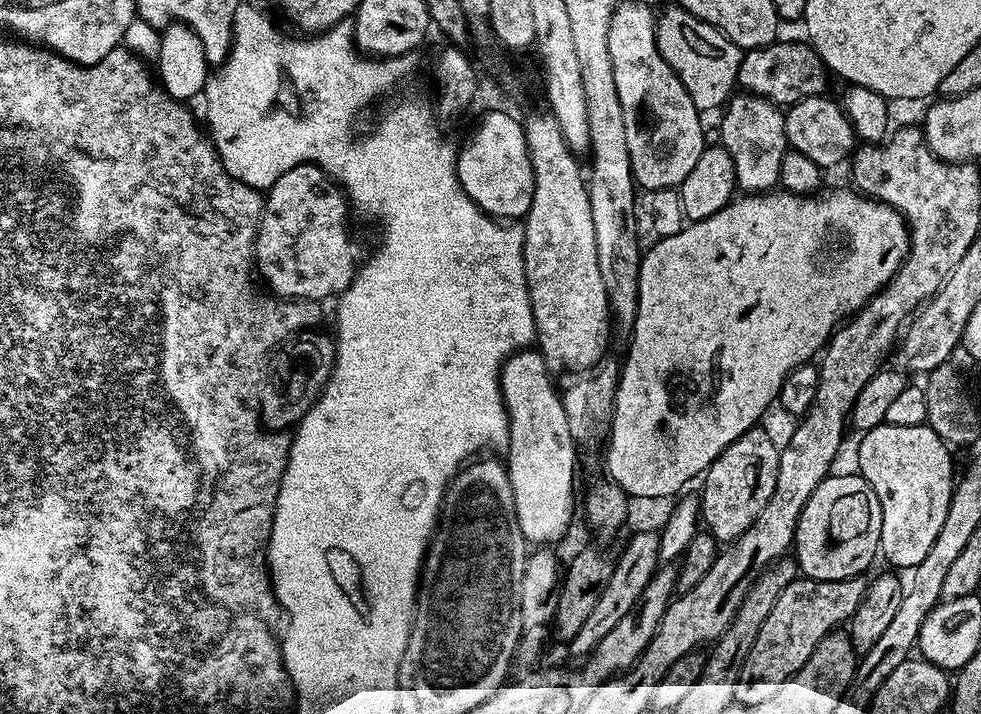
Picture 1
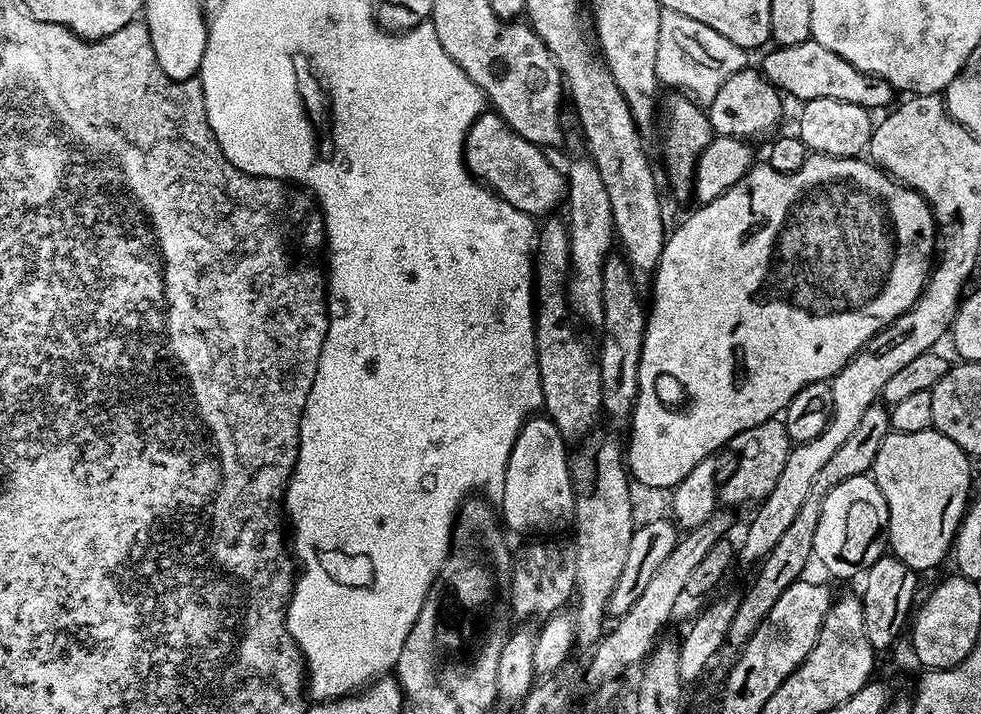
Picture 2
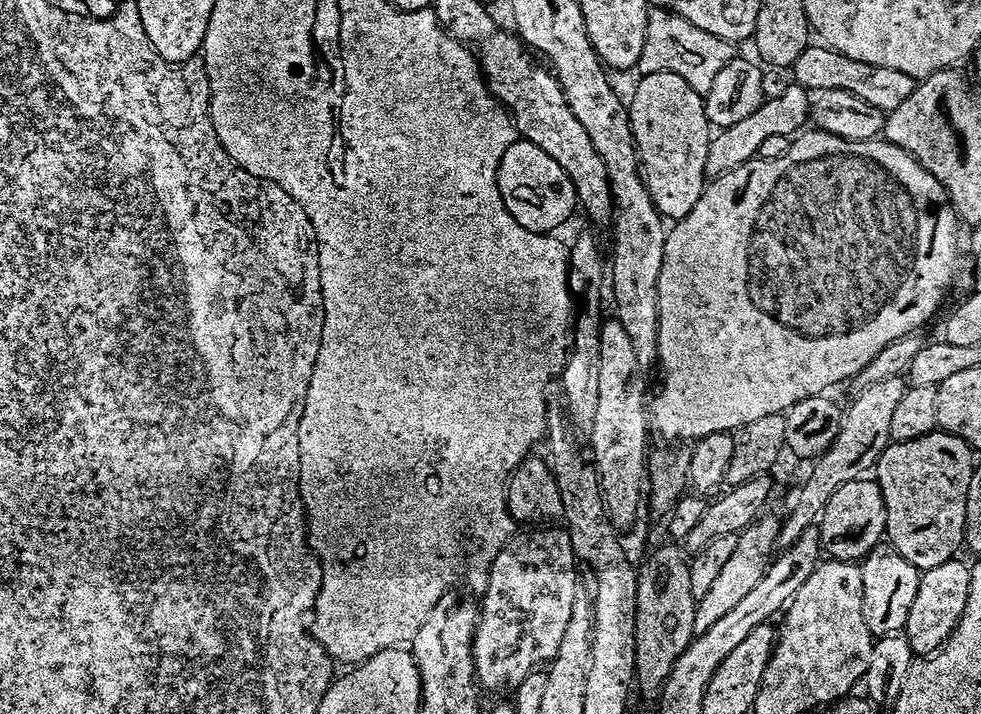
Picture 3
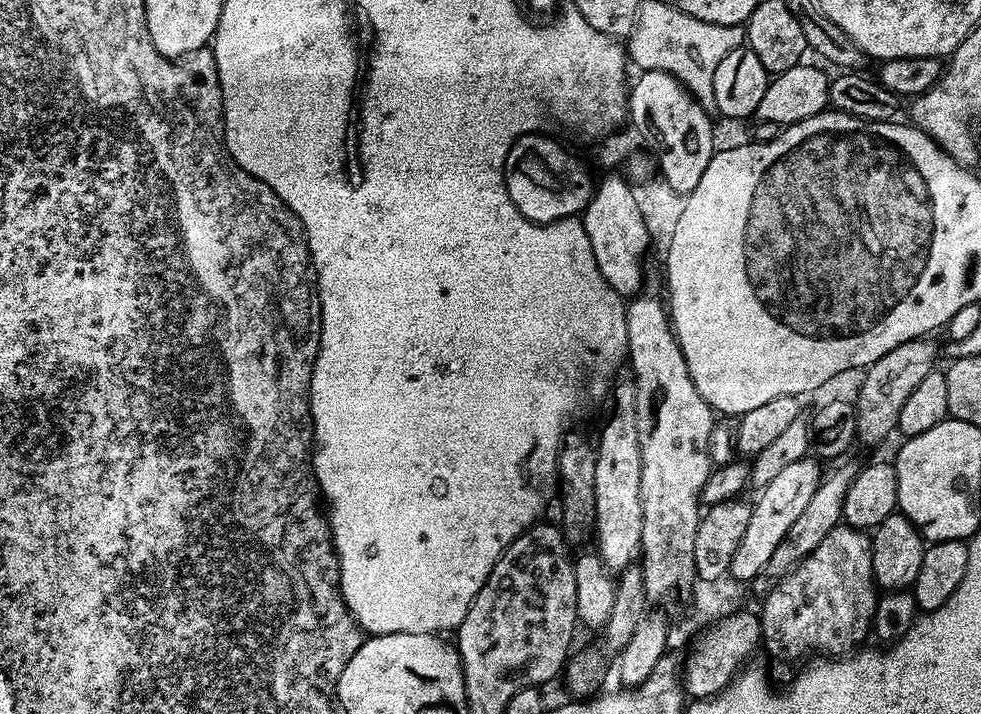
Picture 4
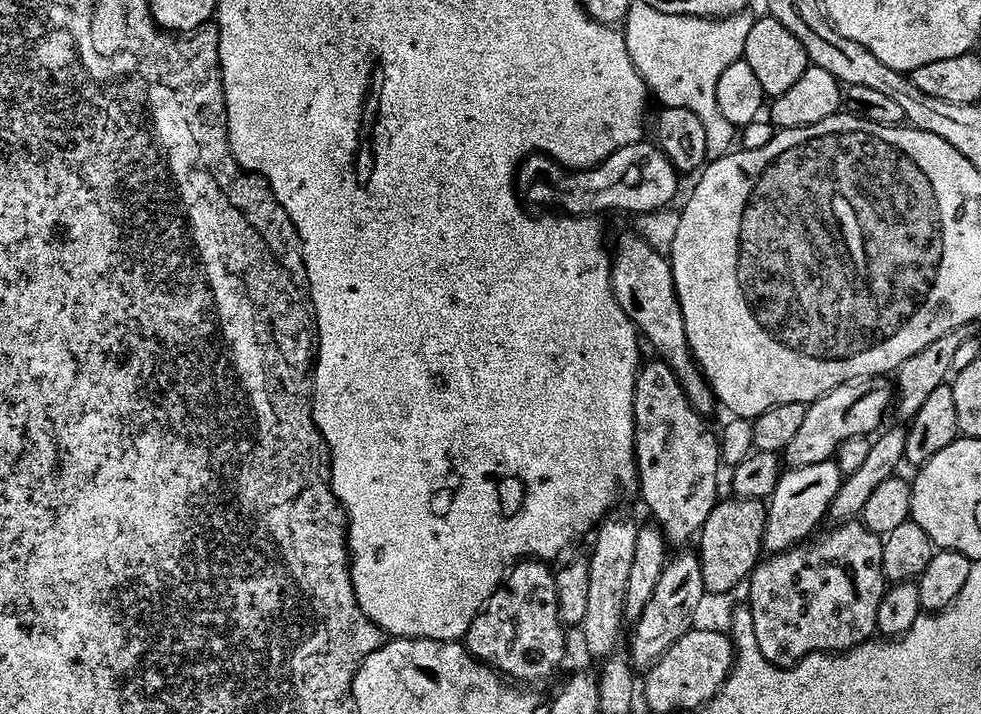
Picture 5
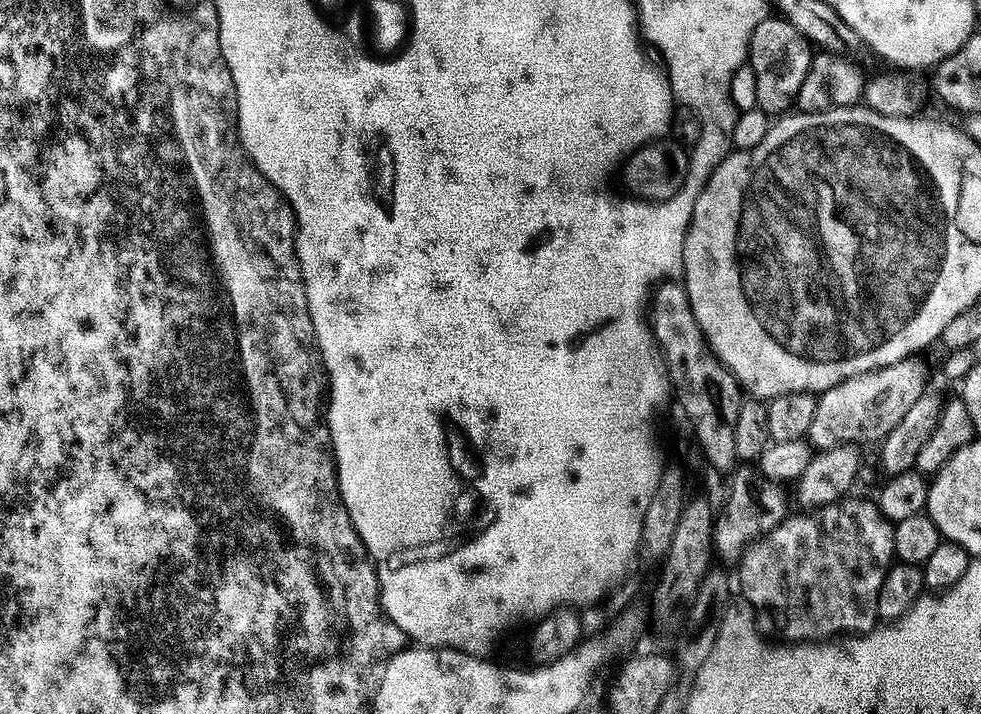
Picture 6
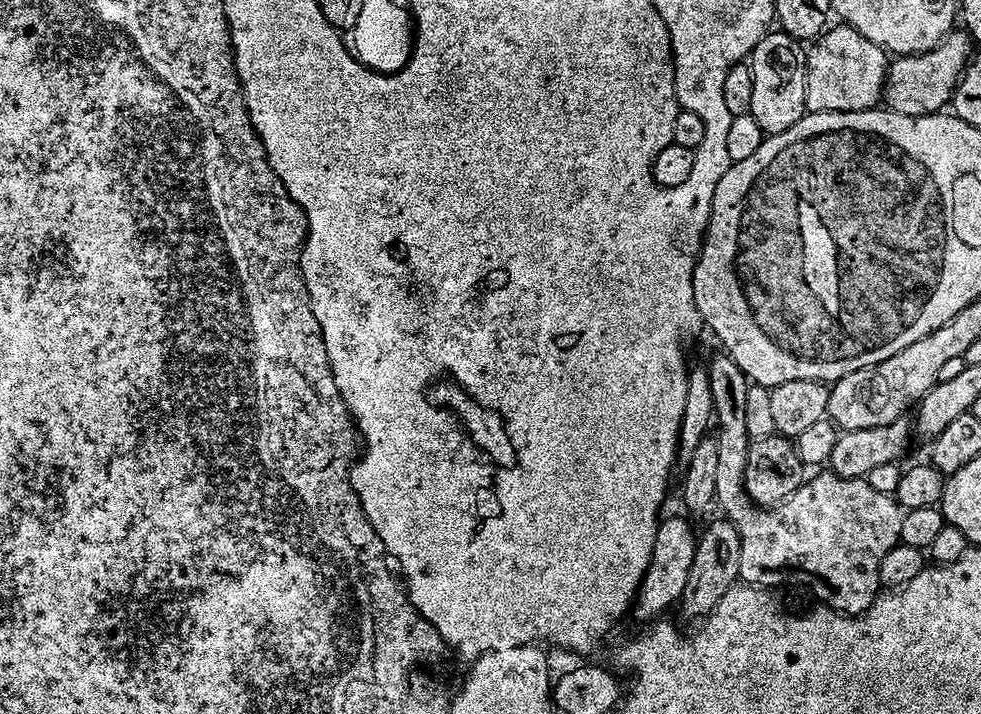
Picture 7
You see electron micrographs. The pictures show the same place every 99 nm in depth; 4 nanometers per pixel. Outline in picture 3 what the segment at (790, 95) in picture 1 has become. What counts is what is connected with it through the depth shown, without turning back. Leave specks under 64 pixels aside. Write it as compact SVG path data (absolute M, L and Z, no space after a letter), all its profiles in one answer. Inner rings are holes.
M810 46L791 65L790 72L793 72L795 83L800 87L819 94L826 90L846 90L862 102L870 102L870 106L878 106L885 114L893 112L917 86L917 77L910 74L902 74L902 70L890 70L889 68L874 68L870 62L862 62L850 58L846 54L836 52L827 46Z

